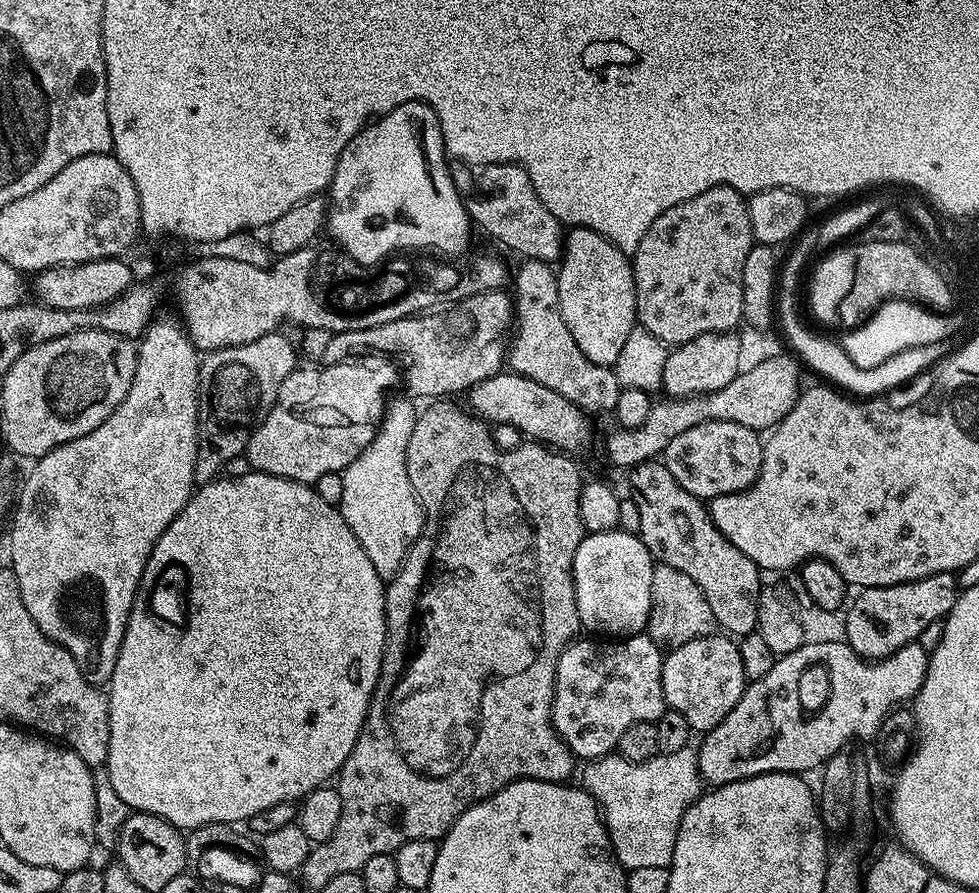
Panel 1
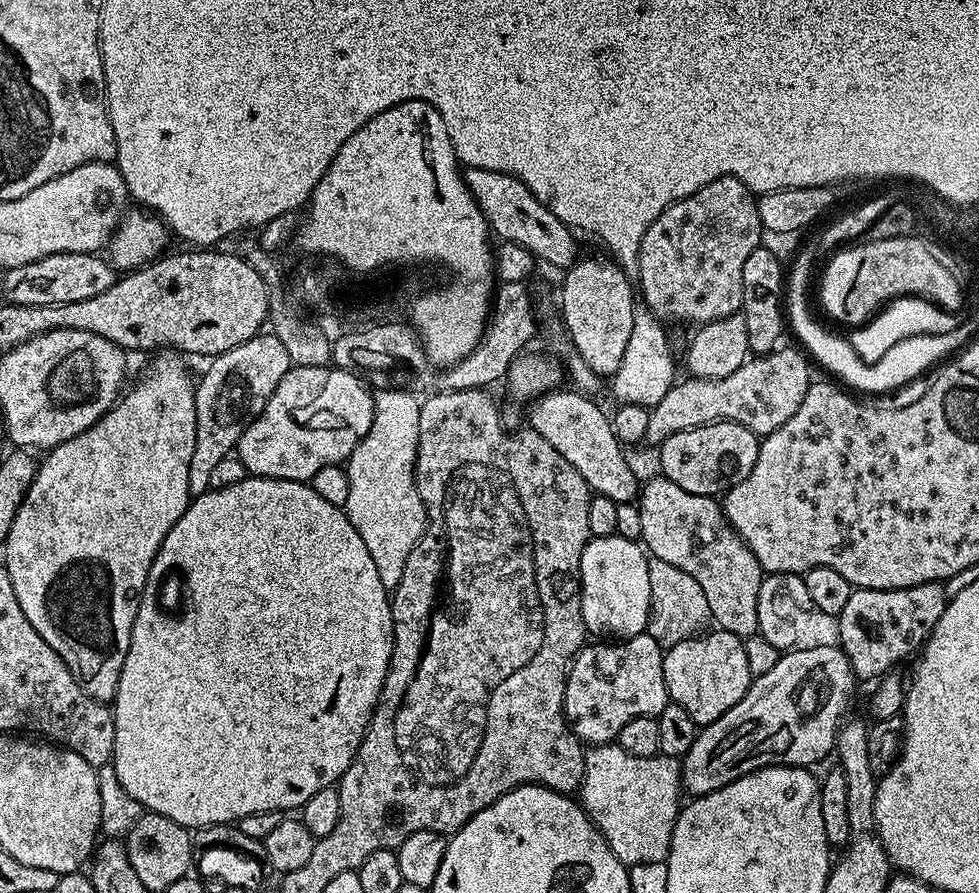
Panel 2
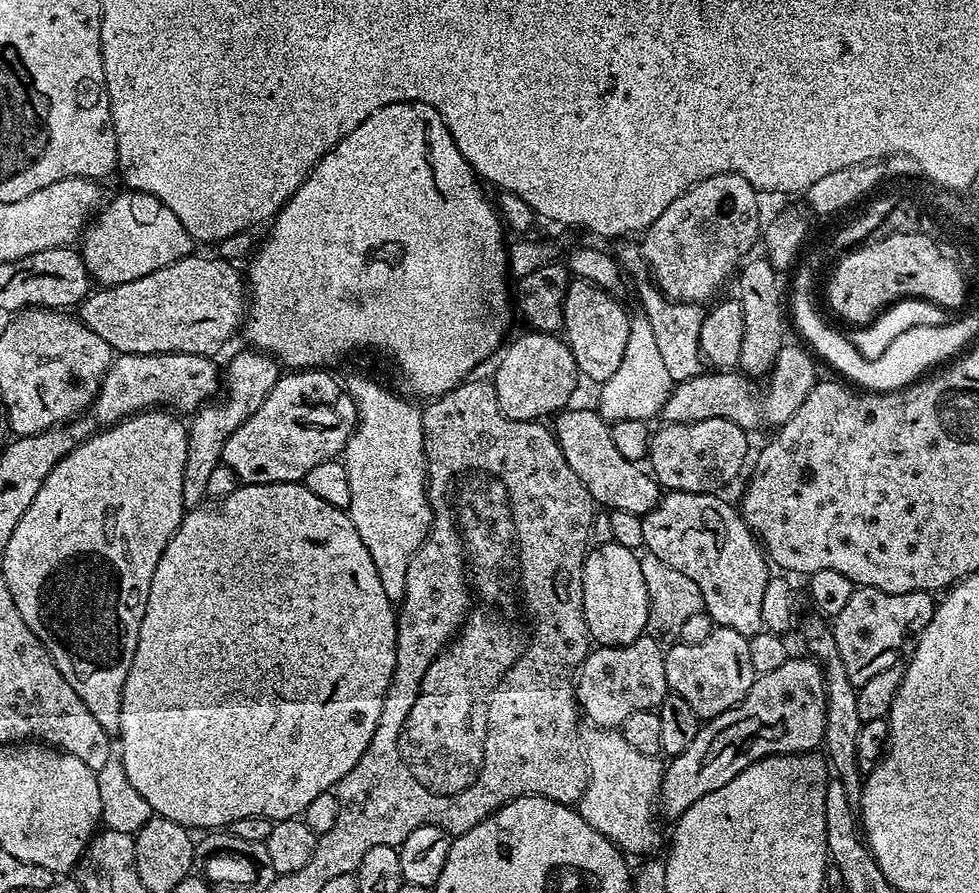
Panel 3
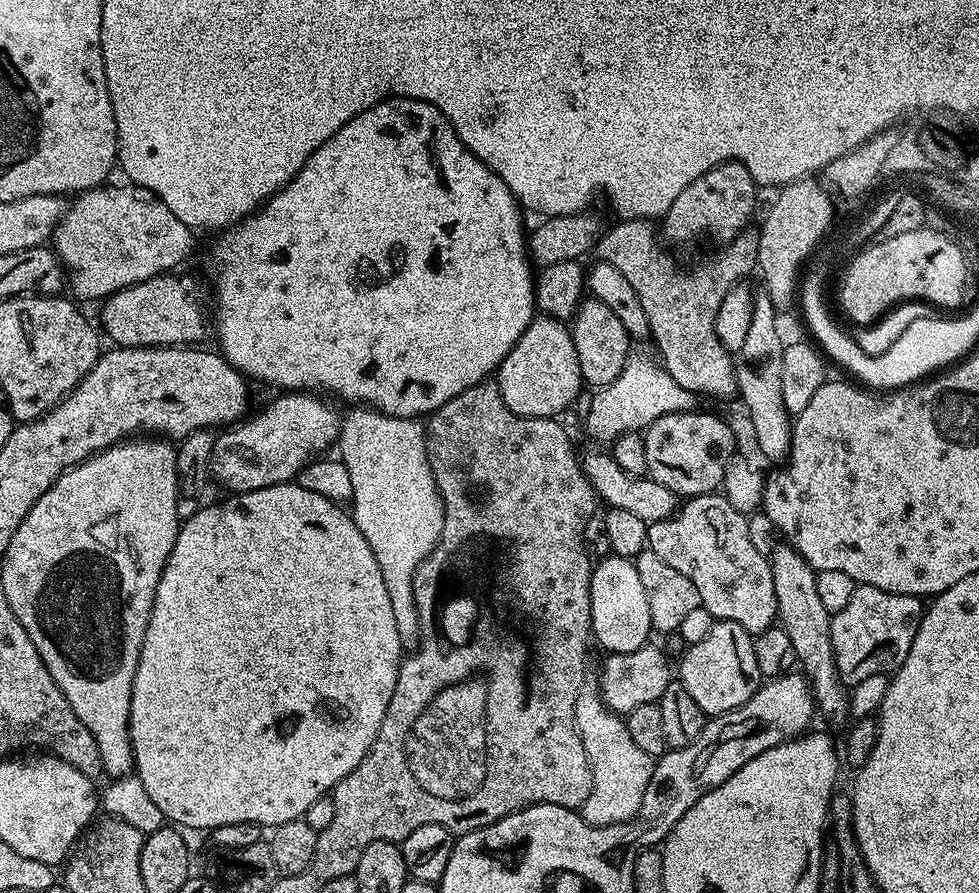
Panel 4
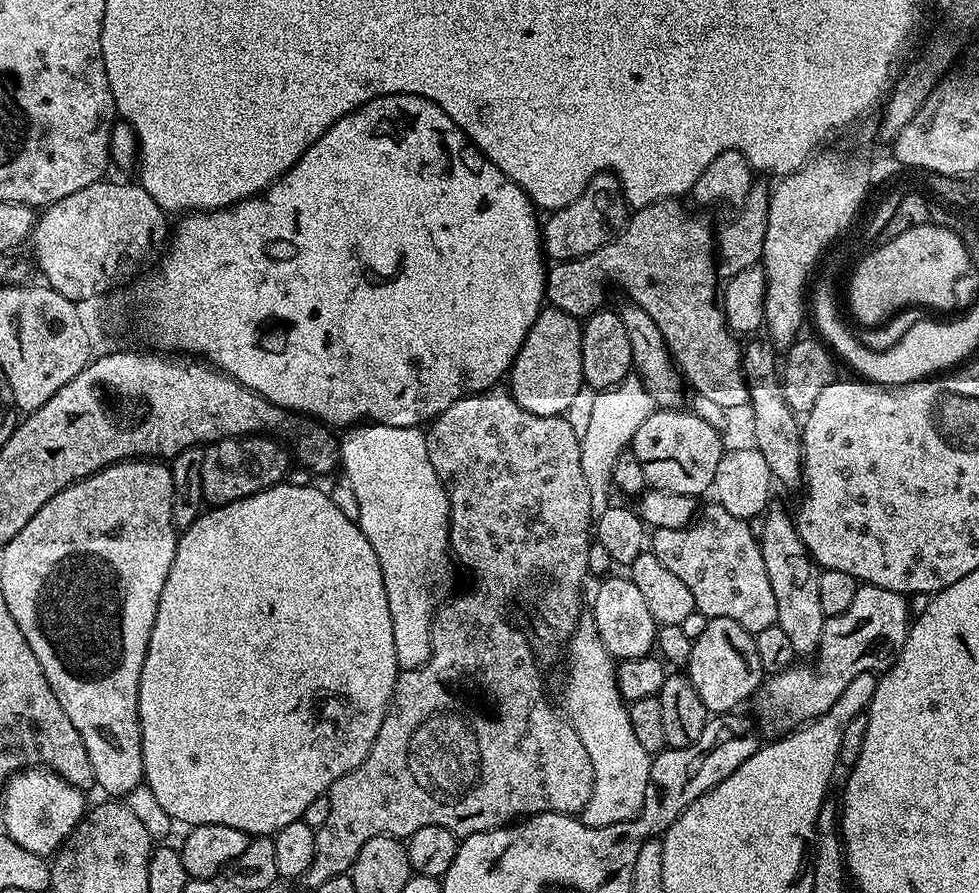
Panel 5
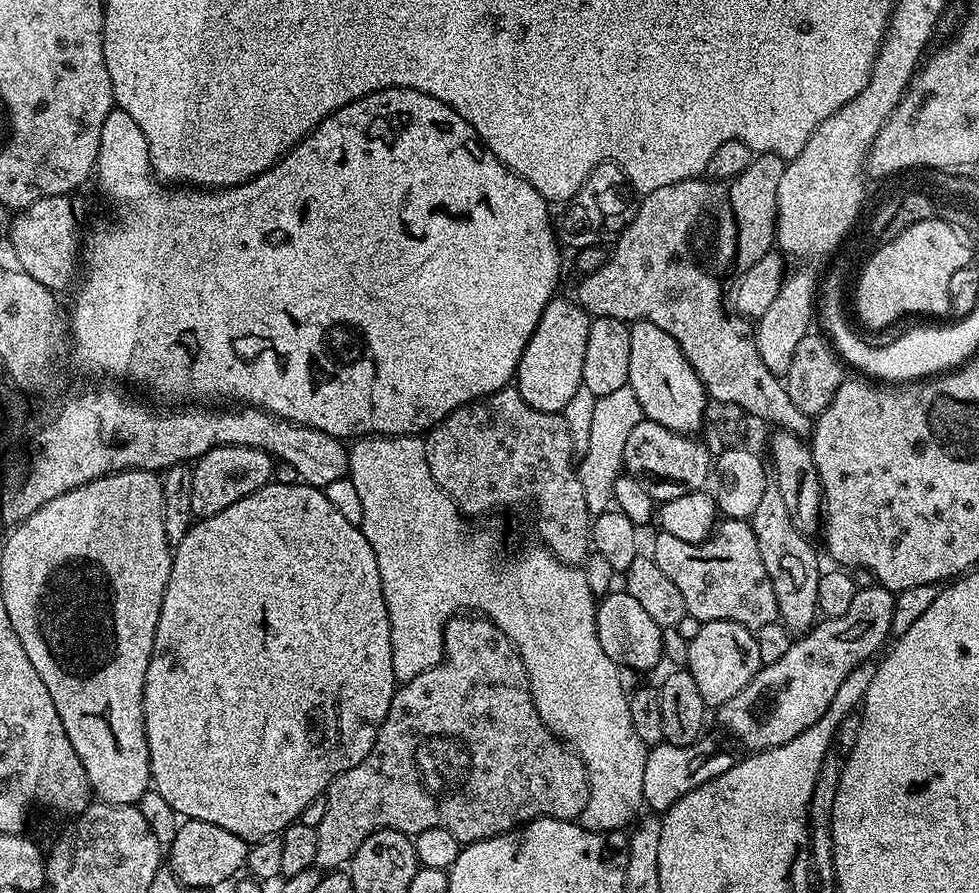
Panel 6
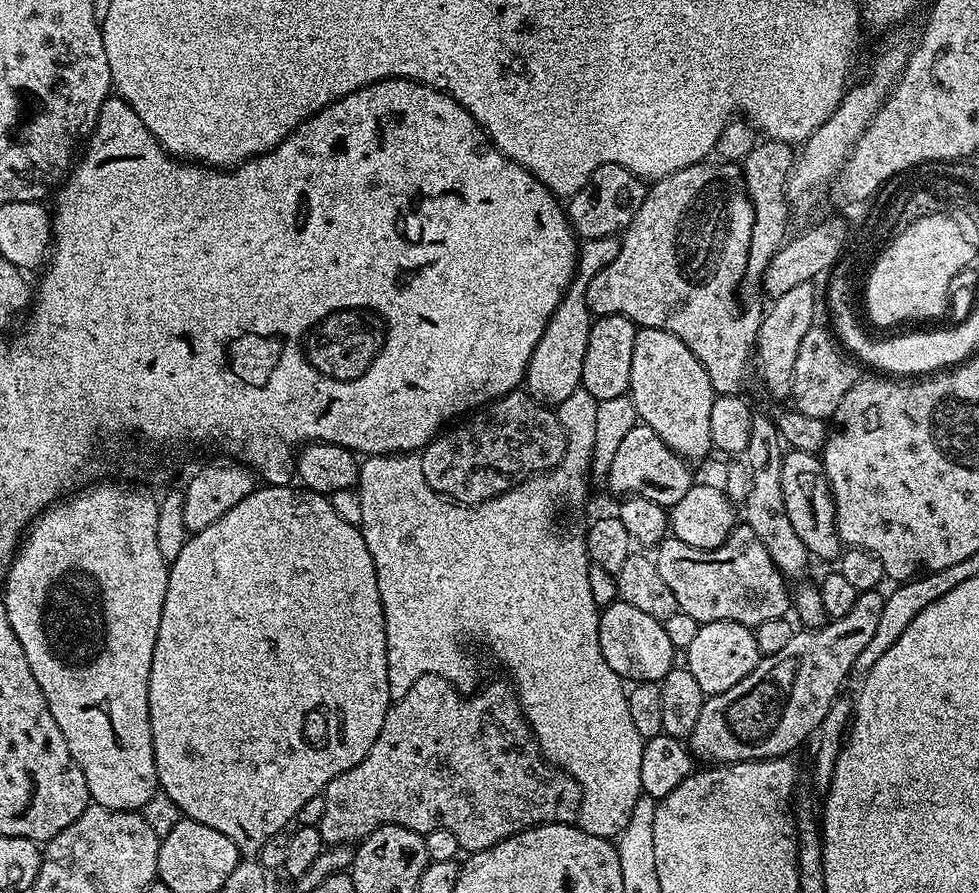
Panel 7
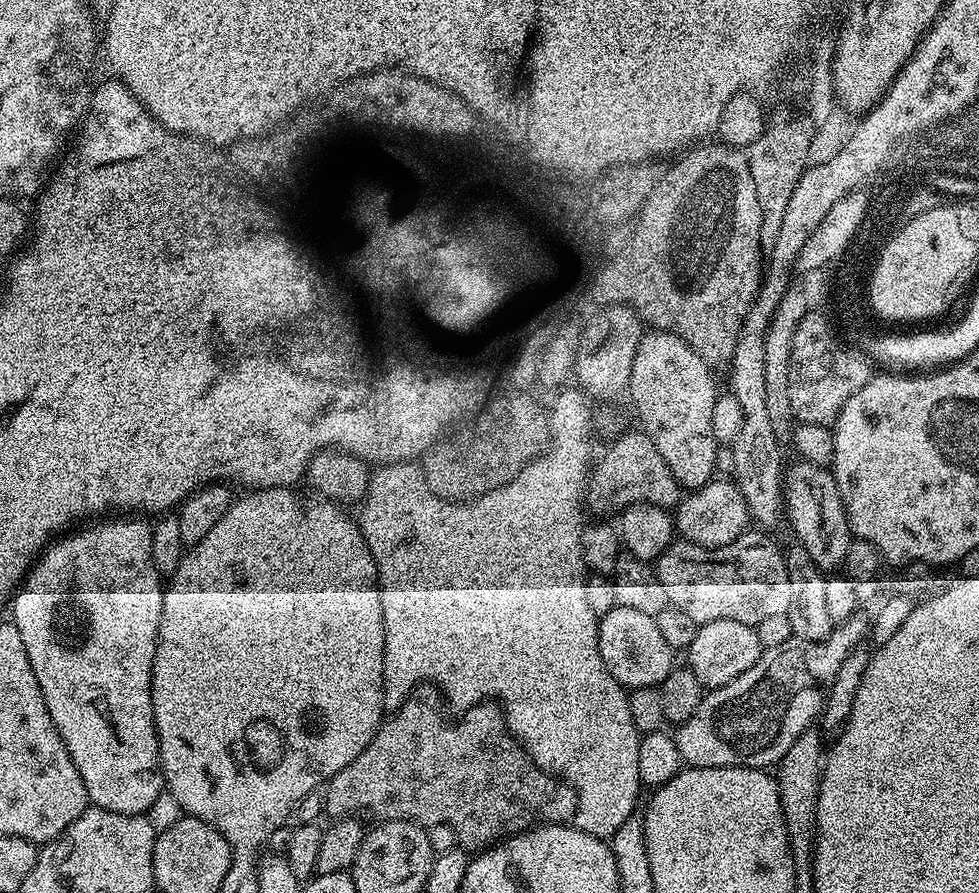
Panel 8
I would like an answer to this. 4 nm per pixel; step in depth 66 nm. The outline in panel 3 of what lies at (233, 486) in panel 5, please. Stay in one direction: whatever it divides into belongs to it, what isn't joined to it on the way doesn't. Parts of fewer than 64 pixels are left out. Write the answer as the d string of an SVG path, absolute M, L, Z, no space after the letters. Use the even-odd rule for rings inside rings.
M292 370L281 375L274 390L266 394L266 402L262 402L262 406L258 406L258 410L254 410L254 414L250 414L250 418L246 418L246 422L242 422L242 426L238 426L238 430L234 430L230 438L226 438L226 446L222 446L220 458L223 467L225 469L228 467L237 476L237 481L245 484L295 484L303 481L304 476L310 474L310 470L314 470L314 466L335 461L343 453L350 434L356 429L356 403L352 400L352 394L346 390L345 385L339 384L330 373L331 371L328 370Z

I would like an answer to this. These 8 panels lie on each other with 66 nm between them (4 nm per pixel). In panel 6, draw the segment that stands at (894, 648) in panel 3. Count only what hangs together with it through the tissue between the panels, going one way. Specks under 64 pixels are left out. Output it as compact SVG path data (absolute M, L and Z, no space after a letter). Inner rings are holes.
M857 587L854 602L850 602L850 610L846 610L846 614L821 619L799 638L793 639L785 657L778 658L778 662L773 664L761 666L758 674L754 674L751 682L742 686L742 690L738 690L738 694L734 694L730 702L722 702L715 709L717 722L752 752L782 746L790 742L790 738L798 738L798 734L814 726L814 722L818 722L818 718L822 718L822 714L826 714L826 710L834 702L834 694L838 694L838 686L846 682L846 674L850 674L850 670L854 670L859 664L871 661L872 655L876 651L879 653L892 636L892 615L896 597L887 588L871 587Z

